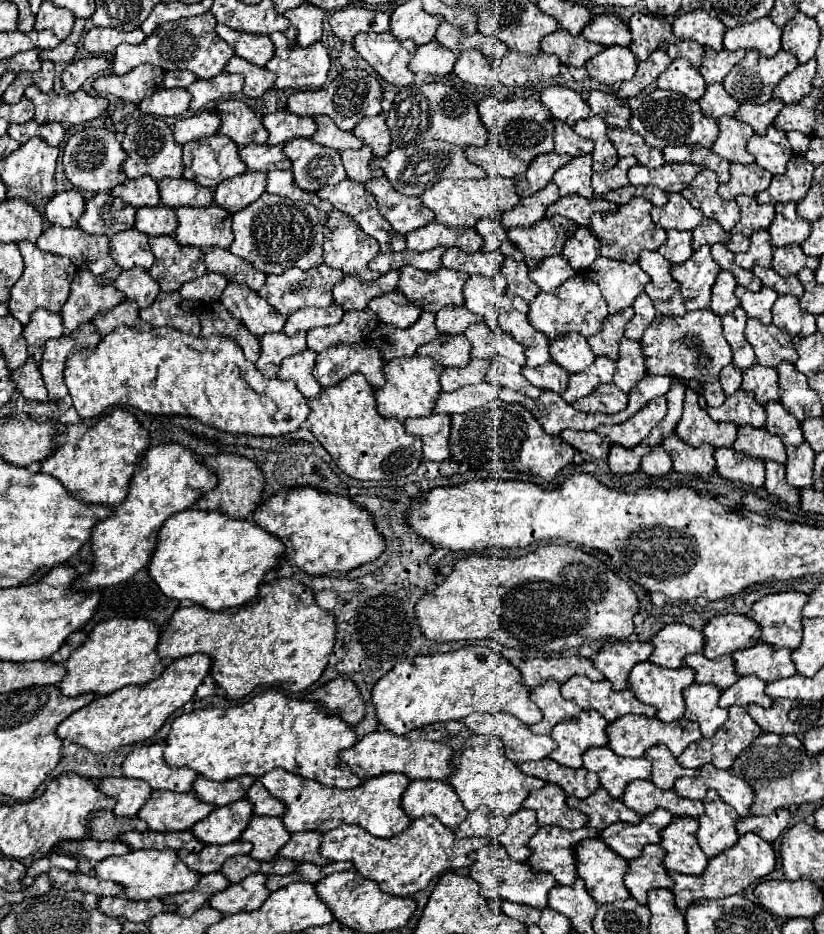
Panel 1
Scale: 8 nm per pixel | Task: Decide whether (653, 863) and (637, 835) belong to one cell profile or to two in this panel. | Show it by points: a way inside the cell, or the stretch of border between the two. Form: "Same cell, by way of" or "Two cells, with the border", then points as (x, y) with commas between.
Two cells, with the border (628, 861), (639, 856), (639, 854), (641, 854), (641, 850), (646, 845), (660, 845)

